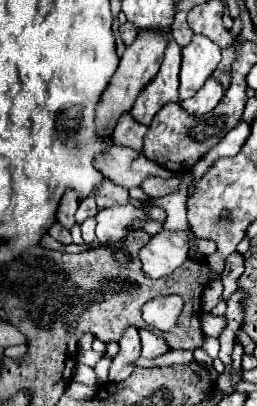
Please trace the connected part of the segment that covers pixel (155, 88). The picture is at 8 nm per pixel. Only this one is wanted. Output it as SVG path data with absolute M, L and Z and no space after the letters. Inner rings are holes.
M170 41L164 53L162 67L158 75L140 91L132 115L136 121L150 125L152 117L166 105L178 101L178 71L180 71L182 47L176 41Z

